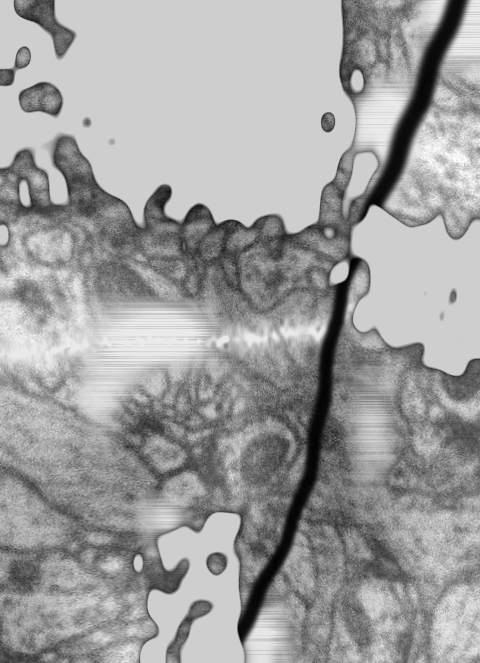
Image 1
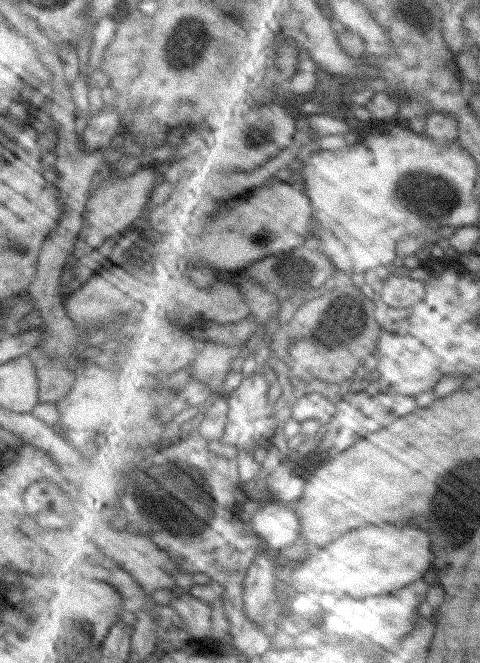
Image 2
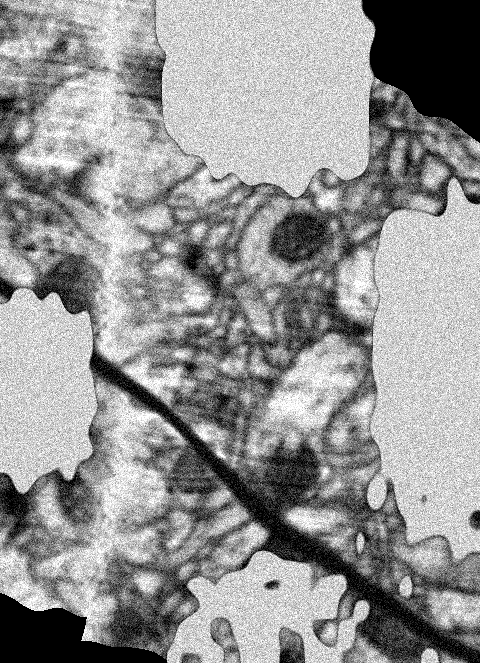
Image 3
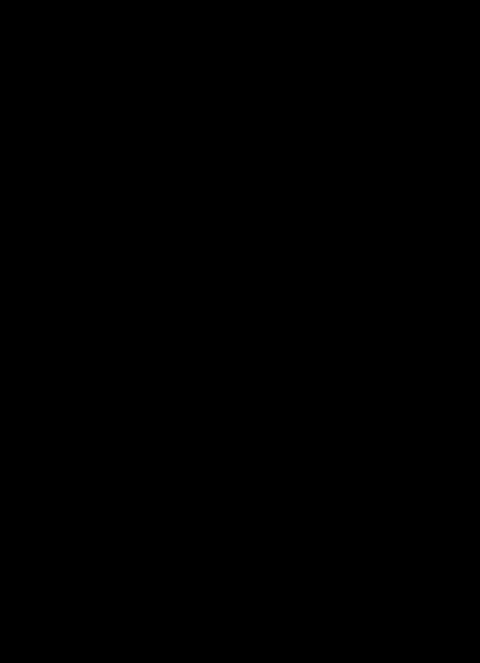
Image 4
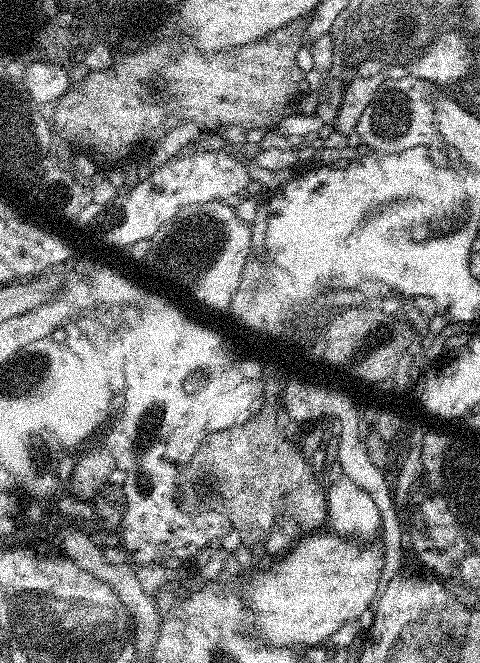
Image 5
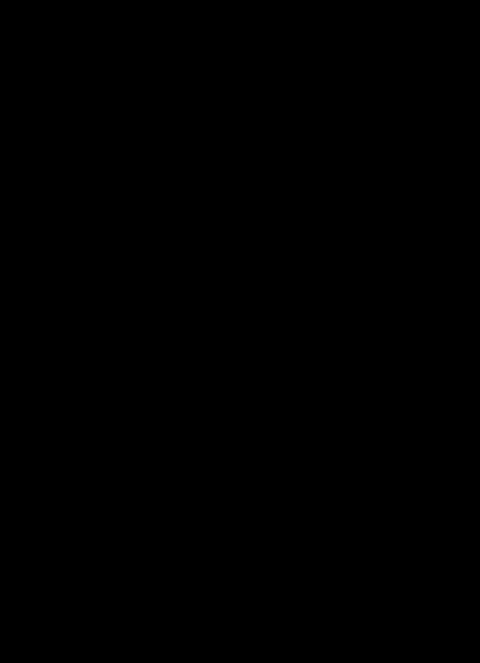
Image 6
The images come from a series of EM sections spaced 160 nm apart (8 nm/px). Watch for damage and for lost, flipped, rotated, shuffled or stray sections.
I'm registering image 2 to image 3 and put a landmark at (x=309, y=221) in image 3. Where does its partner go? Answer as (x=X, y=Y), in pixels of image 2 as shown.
(x=366, y=316)

